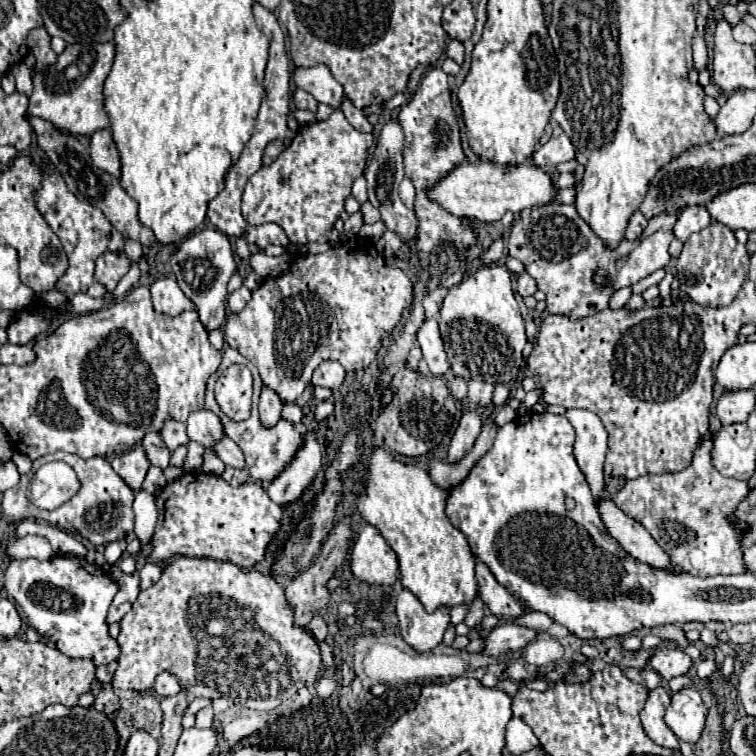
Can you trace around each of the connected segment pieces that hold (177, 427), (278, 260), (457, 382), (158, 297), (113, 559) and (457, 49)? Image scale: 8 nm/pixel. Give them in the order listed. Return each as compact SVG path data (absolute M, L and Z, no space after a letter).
M167 419L163 429L161 429L161 437L167 445L169 451L175 451L179 445L185 445L189 443L187 439L187 431L185 431L185 423L177 421L177 419Z
M257 251L251 255L249 259L249 265L253 267L253 271L257 275L261 275L263 279L267 277L277 277L281 273L285 273L285 269L289 269L289 263L291 263L291 257L289 253L283 253L279 257L269 257L265 255L263 251Z
M453 377L453 379L447 383L447 387L449 387L449 393L451 393L455 399L463 399L463 397L467 395L467 383L465 383L465 379L461 379L461 377Z
M161 277L151 285L151 297L157 311L167 315L177 315L183 309L195 309L195 305L183 295L175 279Z
M121 539L121 541L113 541L113 543L109 543L109 545L105 547L105 559L107 559L111 565L115 565L115 563L121 559L121 555L123 555L125 545L127 545L127 539Z
M451 41L447 45L447 57L451 57L455 63L463 63L463 43L461 41Z

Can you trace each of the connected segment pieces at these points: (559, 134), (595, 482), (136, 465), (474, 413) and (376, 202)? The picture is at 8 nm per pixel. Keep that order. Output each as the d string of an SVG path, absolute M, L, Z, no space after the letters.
M559 125L553 127L553 135L551 139L537 147L535 153L533 153L533 163L537 167L555 167L563 161L571 161L575 157L575 147L573 143L569 141L569 137L563 133L563 129Z
M567 409L565 417L571 421L577 433L575 441L575 459L587 477L591 493L597 501L611 499L611 493L605 487L603 461L607 453L607 431L601 419L593 411L585 409Z
M137 447L137 449L131 449L131 451L115 457L111 465L113 465L115 473L119 473L131 489L139 491L151 463L149 463L143 447Z
M469 409L463 413L459 427L457 427L457 431L451 439L451 445L449 445L449 455L447 455L449 461L461 459L473 447L475 439L481 433L481 425L483 425L481 409Z
M397 119L387 121L379 131L375 153L373 153L373 157L371 157L371 161L367 163L367 169L365 169L365 179L367 179L369 203L375 209L379 209L381 221L387 225L387 229L395 231L407 243L417 233L417 219L415 219L415 213L403 205L403 201L399 199L399 193L397 193L397 187L405 177L403 149L405 149L405 135L401 131L401 125L397 123Z

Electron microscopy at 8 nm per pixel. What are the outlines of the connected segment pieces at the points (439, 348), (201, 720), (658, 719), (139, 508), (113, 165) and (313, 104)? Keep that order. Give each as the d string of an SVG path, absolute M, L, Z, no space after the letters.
M427 319L423 321L423 325L417 331L417 341L423 349L423 359L429 365L429 371L435 377L441 377L449 371L449 361L445 355L445 347L443 347L443 339L439 335L439 327L435 319Z
M205 707L205 709L201 709L201 711L197 713L197 723L195 723L195 727L207 729L207 727L211 727L211 721L213 721L213 709L211 709L211 707Z
M663 687L651 689L649 697L645 701L645 707L641 709L641 723L643 723L645 733L657 745L663 745L663 747L669 747L669 749L677 749L679 747L679 739L667 727L667 723L663 719L665 709L669 707L669 703L671 703L671 697L669 697L669 693Z
M141 489L135 497L133 511L135 511L135 535L141 541L141 545L147 545L159 517L157 507L155 507L155 497Z
M101 129L91 137L91 159L99 169L107 171L109 175L121 175L121 157L109 129Z
M297 89L297 91L295 91L293 103L295 103L297 109L307 109L307 111L317 113L317 101L315 101L315 97L309 95L309 93L303 91L303 89Z

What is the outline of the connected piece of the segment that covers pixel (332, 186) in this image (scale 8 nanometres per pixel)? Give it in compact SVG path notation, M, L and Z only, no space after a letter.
M335 109L329 119L317 121L311 125L303 125L297 129L297 135L293 137L291 145L271 163L261 167L247 183L243 193L243 217L253 223L277 223L285 229L291 243L305 245L309 241L327 241L323 235L327 229L333 227L335 219L343 211L345 199L351 195L351 185L357 177L363 175L365 163L367 163L367 151L373 145L373 135L365 135L355 131L341 109Z

